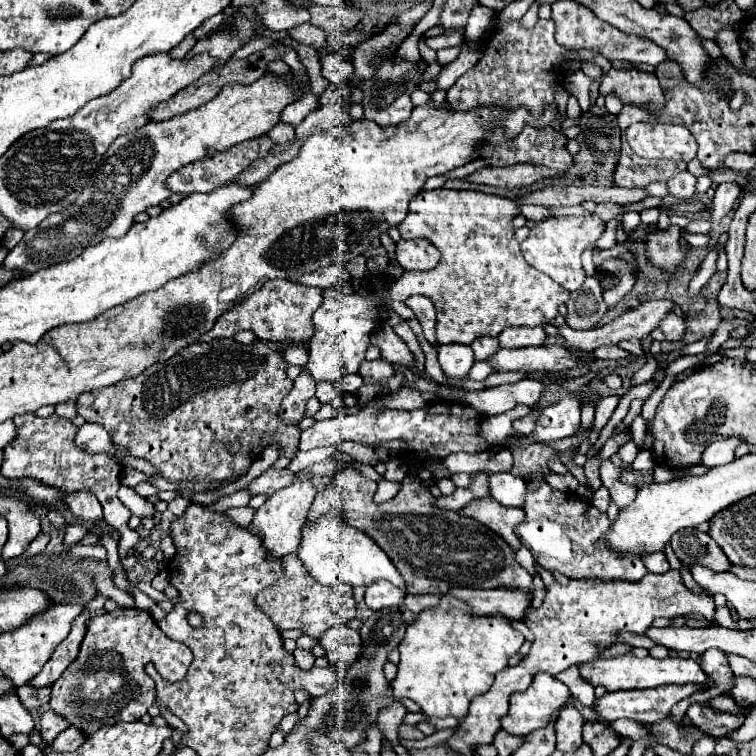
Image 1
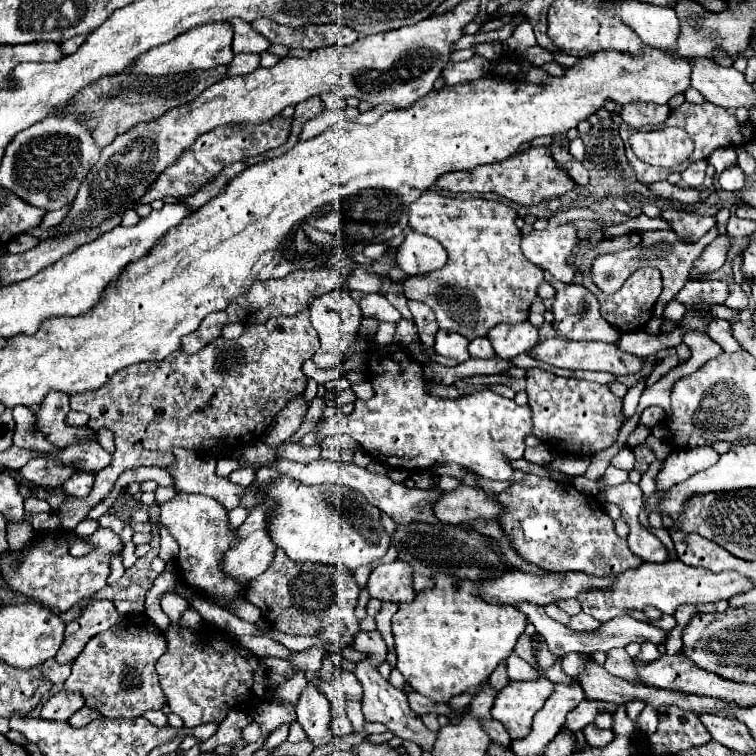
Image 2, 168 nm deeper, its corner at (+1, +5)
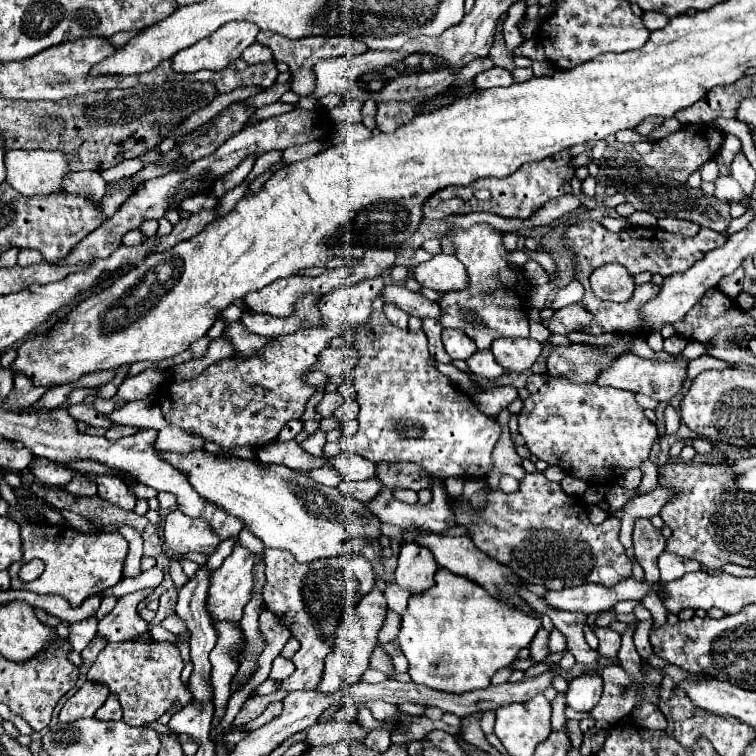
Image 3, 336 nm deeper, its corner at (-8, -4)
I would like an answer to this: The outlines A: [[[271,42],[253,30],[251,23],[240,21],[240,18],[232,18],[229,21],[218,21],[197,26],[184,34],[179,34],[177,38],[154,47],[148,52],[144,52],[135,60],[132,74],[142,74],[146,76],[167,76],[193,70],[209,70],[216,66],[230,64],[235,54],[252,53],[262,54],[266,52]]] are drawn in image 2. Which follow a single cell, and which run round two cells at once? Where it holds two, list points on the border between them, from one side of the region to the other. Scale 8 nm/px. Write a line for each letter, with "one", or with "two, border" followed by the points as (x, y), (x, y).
A: two, border (229, 20), (233, 29), (231, 49), (234, 54)

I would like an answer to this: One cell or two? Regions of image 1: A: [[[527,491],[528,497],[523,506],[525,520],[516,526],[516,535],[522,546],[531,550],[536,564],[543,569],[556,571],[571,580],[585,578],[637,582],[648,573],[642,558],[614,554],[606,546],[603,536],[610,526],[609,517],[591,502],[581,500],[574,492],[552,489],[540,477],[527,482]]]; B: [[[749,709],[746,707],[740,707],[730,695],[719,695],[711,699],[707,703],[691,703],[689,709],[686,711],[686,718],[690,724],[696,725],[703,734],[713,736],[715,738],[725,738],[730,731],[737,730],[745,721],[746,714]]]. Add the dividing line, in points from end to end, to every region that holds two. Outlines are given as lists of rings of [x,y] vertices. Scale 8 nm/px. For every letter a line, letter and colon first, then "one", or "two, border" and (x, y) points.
A: one
B: two, border (708, 704), (717, 710), (745, 714)

